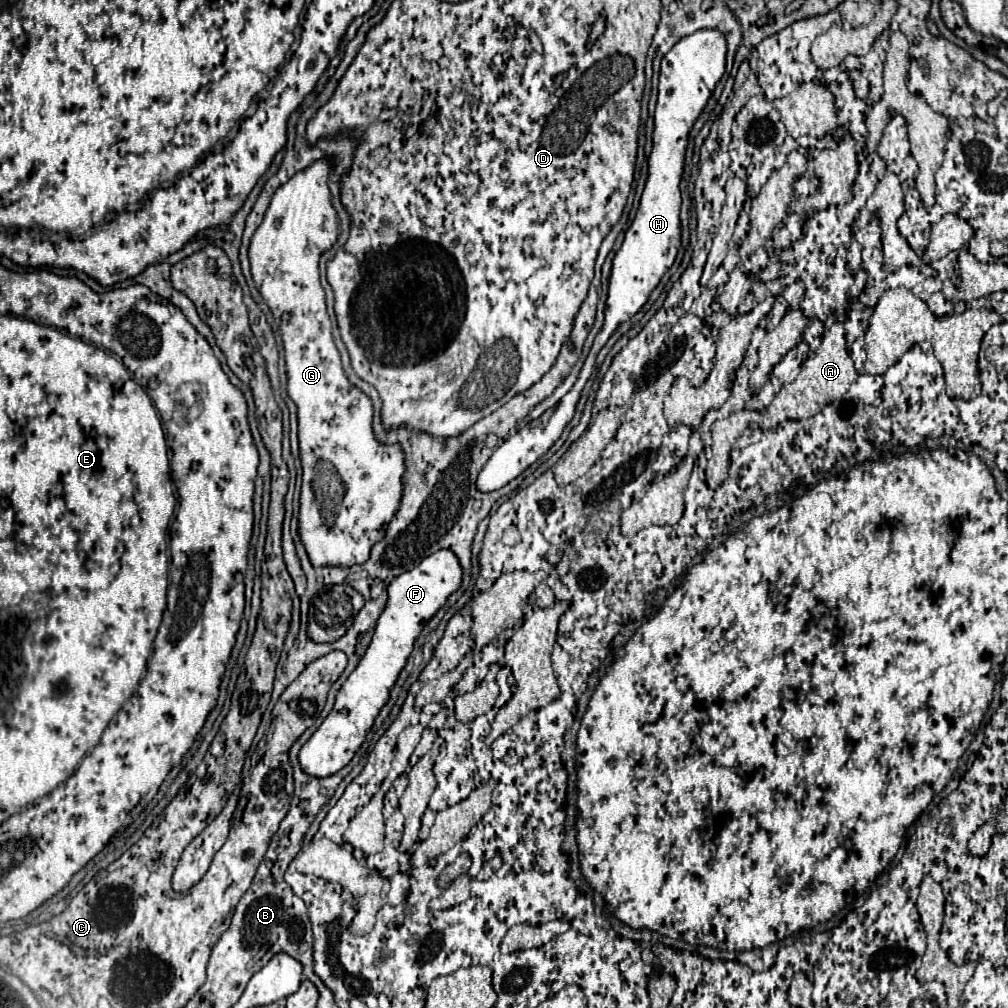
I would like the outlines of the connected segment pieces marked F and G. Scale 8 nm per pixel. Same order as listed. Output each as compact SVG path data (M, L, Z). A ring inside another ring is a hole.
M441 549L425 557L415 569L399 575L391 583L385 611L377 621L373 641L367 653L339 689L333 711L325 717L325 721L311 735L311 739L301 747L299 763L303 771L315 777L327 777L343 769L353 759L381 707L389 701L389 691L395 685L401 669L405 667L423 625L445 605L449 595L461 587L461 581L463 569L457 555L449 549Z
M323 157L323 159L317 159L313 165L309 165L307 169L295 173L287 183L283 183L275 195L271 197L271 203L265 211L265 217L263 217L263 223L257 227L253 239L251 239L251 245L249 245L249 261L251 261L251 275L253 275L253 281L263 297L263 301L267 303L267 307L271 309L273 313L273 319L279 327L279 333L283 337L283 347L285 347L285 363L287 363L287 393L289 397L293 399L293 403L297 405L297 417L299 417L299 451L301 451L301 465L303 465L303 487L301 487L301 499L299 499L299 537L301 537L301 543L305 545L305 551L309 555L309 561L313 567L351 567L351 565L357 565L357 563L365 563L371 555L371 549L375 543L379 543L383 537L385 537L385 529L387 525L391 523L391 519L395 517L395 513L399 511L399 505L401 505L401 497L403 497L403 475L405 475L405 453L403 453L403 447L399 443L393 443L393 445L385 445L377 439L375 431L373 431L373 403L371 399L355 385L349 383L343 367L341 367L341 357L339 357L339 351L333 343L333 335L331 335L331 321L329 321L329 315L327 315L327 309L325 309L325 291L321 287L321 281L319 281L319 257L333 247L333 243L337 241L339 233L341 233L341 221L337 217L337 211L331 203L331 191L329 191L329 173L333 171L333 163Z

